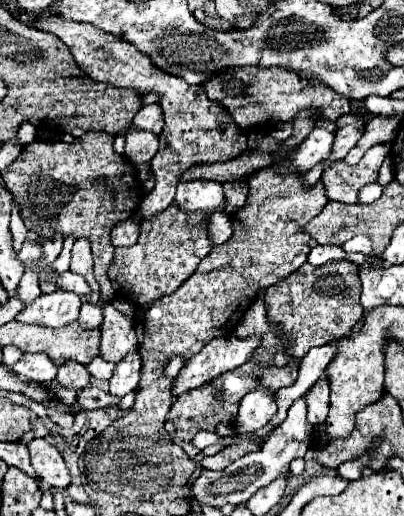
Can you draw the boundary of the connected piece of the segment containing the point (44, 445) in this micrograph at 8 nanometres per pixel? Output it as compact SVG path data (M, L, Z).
M34 439L28 445L30 459L40 479L54 489L66 489L70 485L70 471L60 455L60 451L46 439Z

